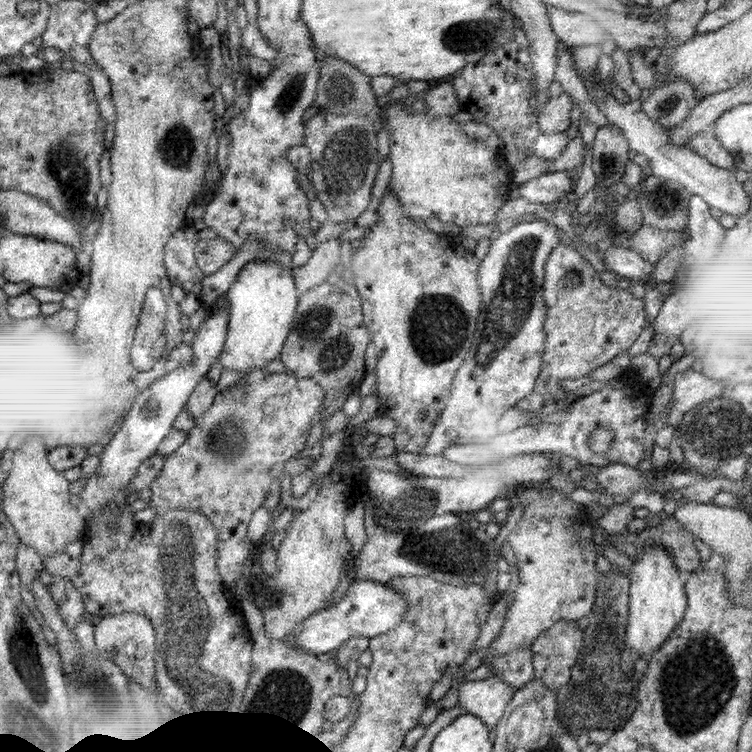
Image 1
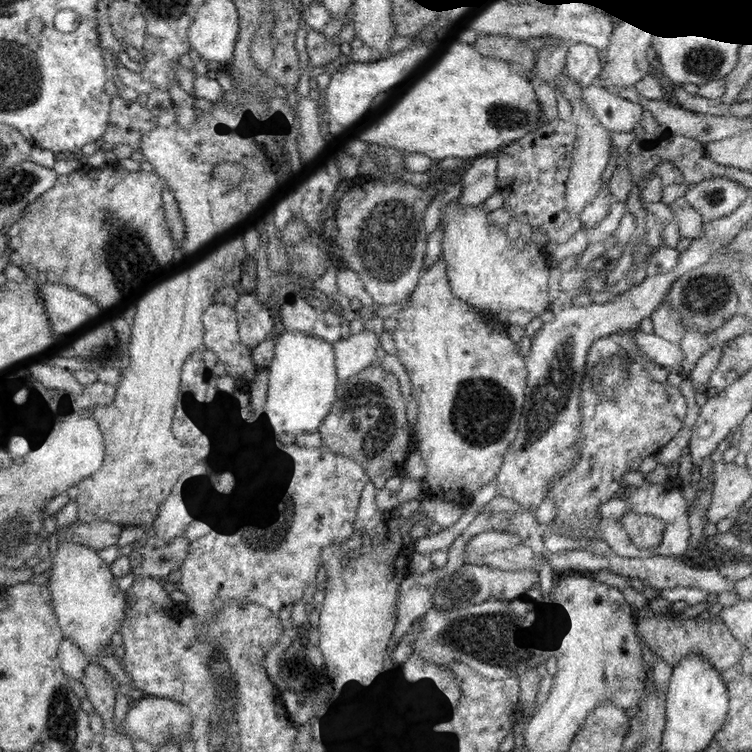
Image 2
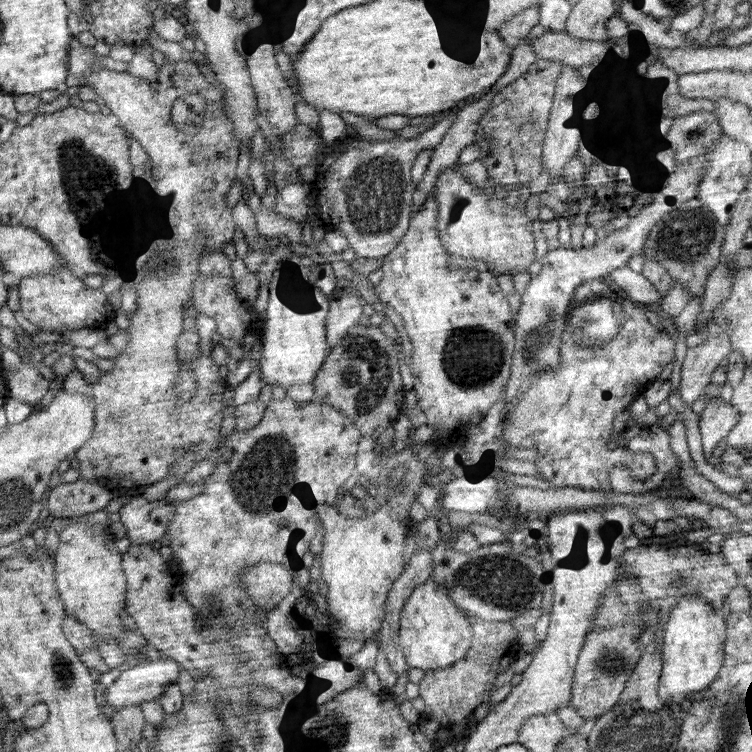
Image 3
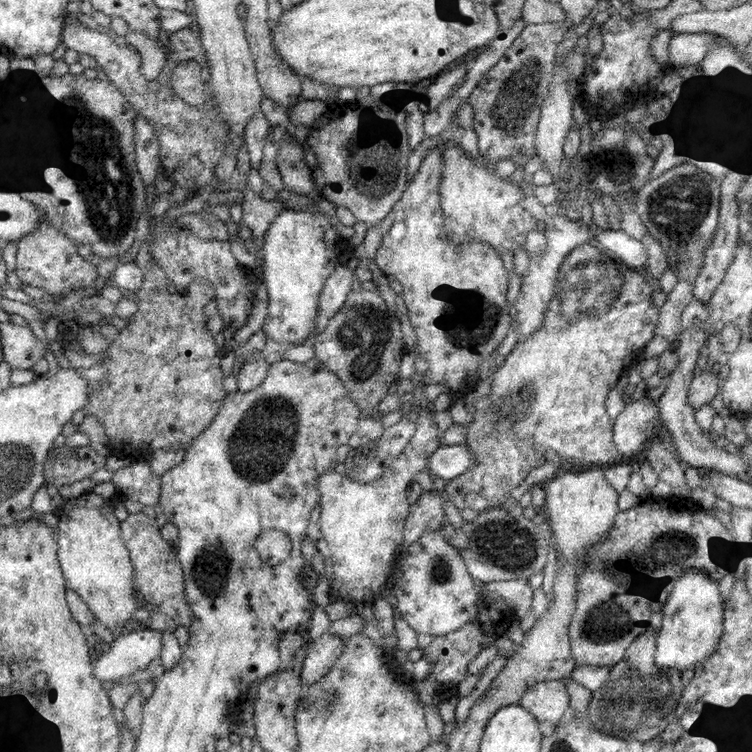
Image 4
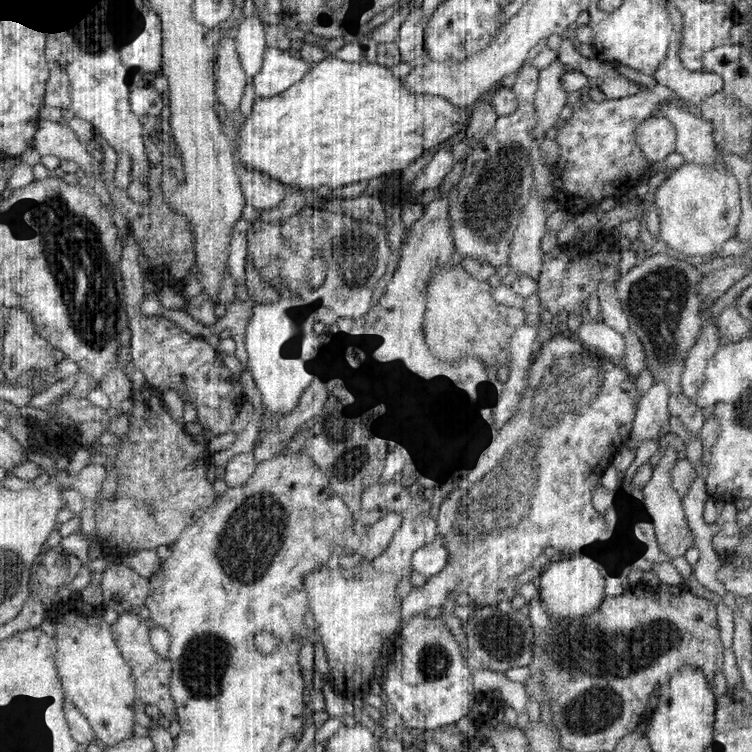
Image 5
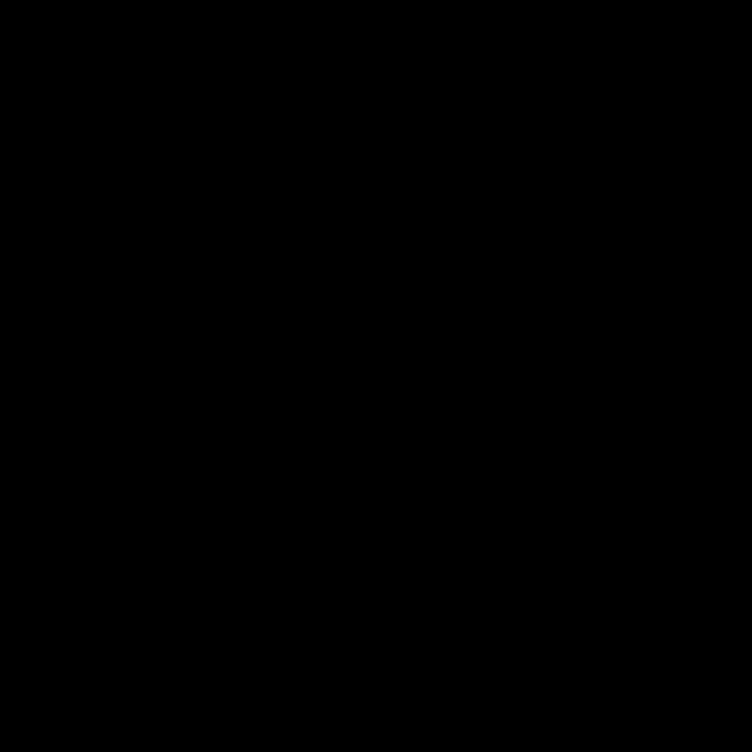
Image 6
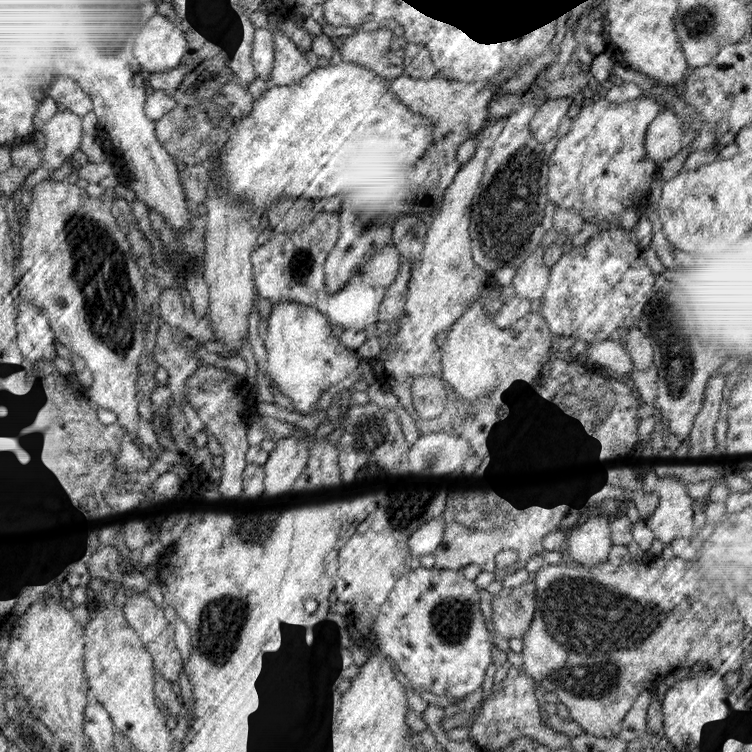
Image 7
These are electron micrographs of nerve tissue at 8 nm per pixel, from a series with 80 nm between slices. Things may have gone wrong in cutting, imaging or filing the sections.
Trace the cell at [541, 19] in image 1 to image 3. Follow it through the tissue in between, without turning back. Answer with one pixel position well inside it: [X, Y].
[563, 139]

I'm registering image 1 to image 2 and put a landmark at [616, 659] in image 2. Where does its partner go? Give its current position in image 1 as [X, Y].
[574, 566]

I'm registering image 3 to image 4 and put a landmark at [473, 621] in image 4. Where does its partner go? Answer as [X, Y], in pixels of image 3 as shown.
[473, 657]

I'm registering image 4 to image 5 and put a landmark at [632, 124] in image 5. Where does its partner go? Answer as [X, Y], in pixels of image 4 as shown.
[656, 36]

